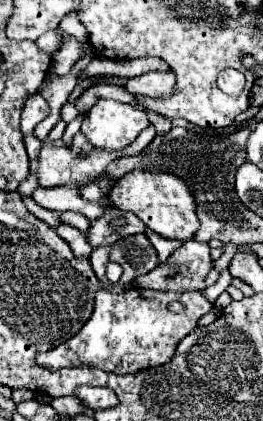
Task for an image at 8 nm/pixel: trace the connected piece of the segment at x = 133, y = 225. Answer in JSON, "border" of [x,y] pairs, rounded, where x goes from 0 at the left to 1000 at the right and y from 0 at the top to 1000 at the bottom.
{"border":[[[411,492],[373,525],[350,525],[342,549],[335,549],[335,577],[350,587],[418,582],[510,553],[555,553],[548,530],[510,506]]]}

